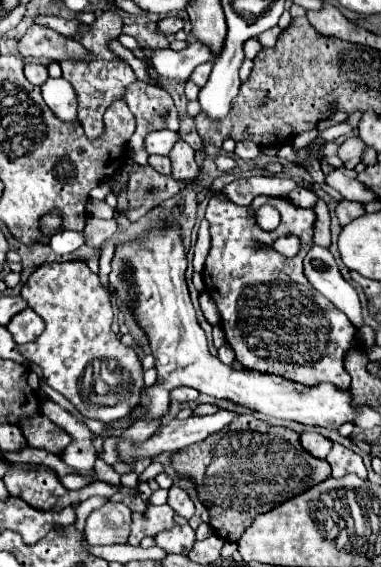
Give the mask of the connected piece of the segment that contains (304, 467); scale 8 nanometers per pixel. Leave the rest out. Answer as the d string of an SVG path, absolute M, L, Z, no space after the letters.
M239 415L221 431L209 435L209 439L177 451L173 467L183 477L195 481L199 499L211 517L209 525L215 535L225 541L239 541L257 515L271 511L287 499L303 493L303 487L309 489L331 475L327 461L313 459L303 451L295 431L267 425L253 415Z

